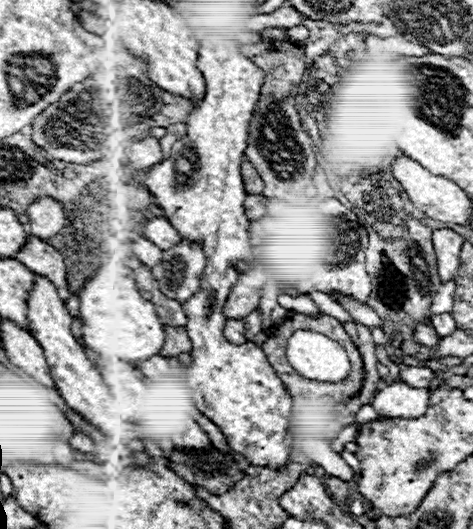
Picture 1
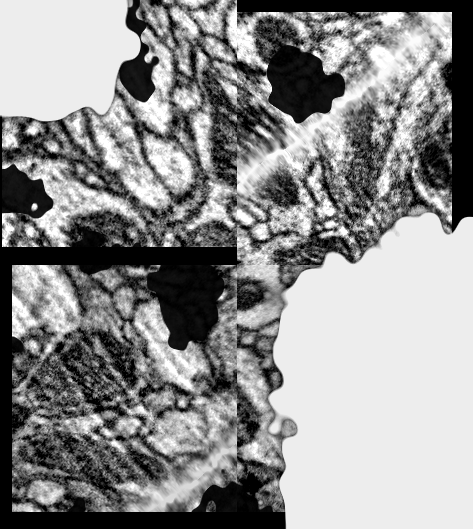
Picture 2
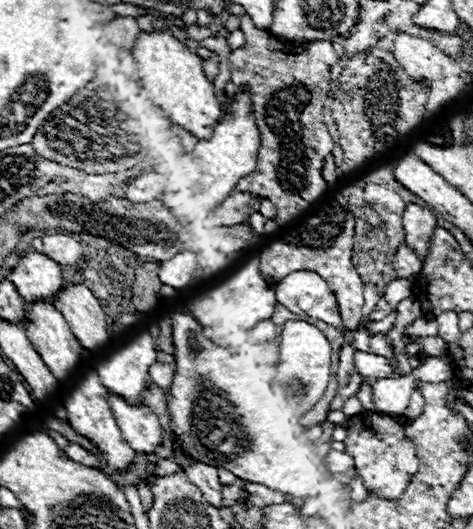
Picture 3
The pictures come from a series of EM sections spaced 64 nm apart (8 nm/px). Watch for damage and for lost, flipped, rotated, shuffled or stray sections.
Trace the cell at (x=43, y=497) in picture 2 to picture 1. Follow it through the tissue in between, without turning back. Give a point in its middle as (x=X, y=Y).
(x=47, y=219)

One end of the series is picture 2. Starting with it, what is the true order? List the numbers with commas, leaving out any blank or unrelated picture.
2, 3, 1

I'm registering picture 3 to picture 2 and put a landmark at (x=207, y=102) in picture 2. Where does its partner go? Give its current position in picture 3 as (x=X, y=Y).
(x=187, y=375)

